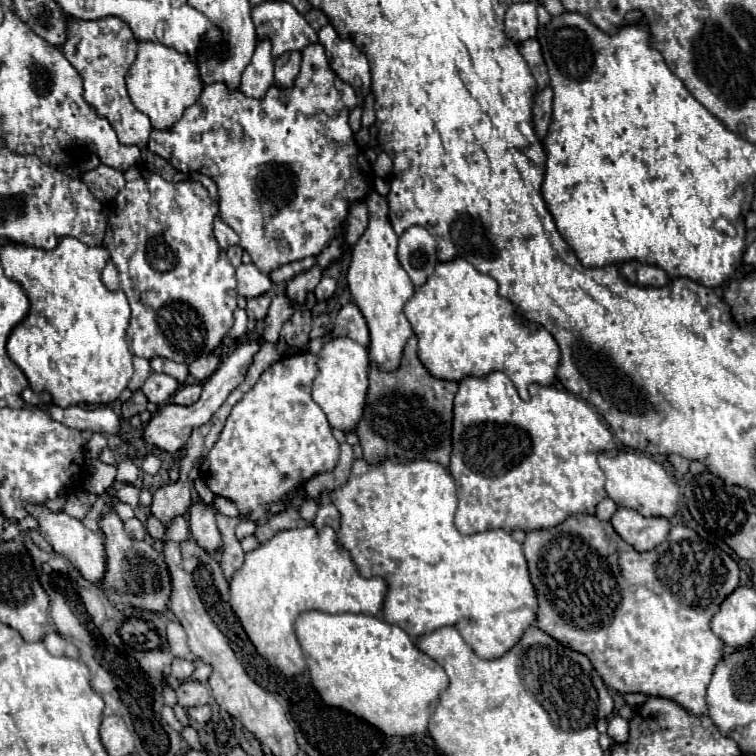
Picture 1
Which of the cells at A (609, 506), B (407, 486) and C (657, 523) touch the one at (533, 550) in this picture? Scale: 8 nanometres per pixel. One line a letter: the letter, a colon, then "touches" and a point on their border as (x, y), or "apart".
A: touches (601, 519)
B: touches (531, 582)
C: touches (631, 545)

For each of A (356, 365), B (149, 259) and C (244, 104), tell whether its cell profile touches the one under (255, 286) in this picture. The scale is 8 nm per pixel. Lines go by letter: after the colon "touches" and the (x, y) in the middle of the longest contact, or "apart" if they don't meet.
A: apart
B: touches (236, 282)
C: touches (259, 268)

